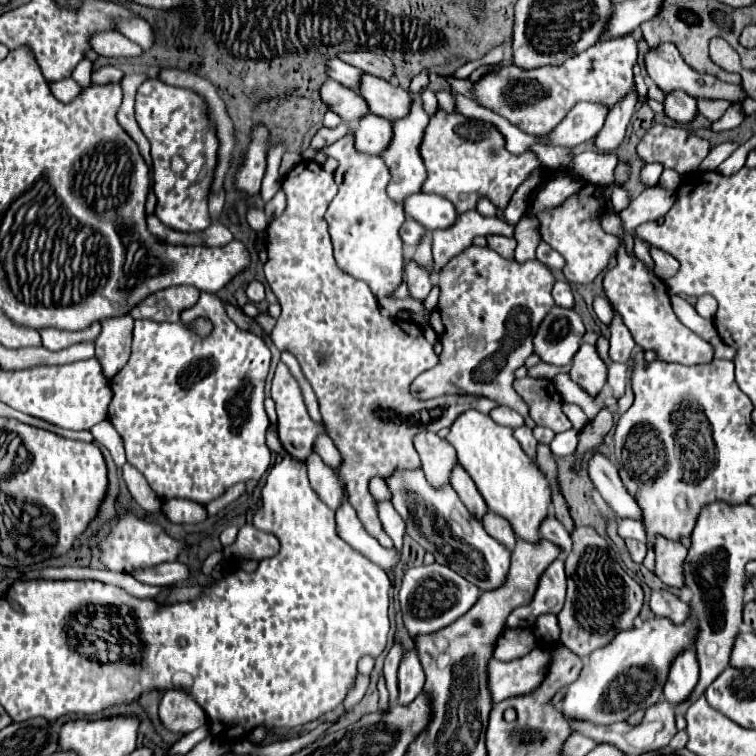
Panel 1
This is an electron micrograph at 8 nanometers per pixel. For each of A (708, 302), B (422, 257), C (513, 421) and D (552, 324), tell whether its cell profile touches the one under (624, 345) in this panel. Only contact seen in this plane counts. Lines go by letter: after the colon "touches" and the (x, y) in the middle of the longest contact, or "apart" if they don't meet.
A: apart
B: apart
C: apart
D: apart

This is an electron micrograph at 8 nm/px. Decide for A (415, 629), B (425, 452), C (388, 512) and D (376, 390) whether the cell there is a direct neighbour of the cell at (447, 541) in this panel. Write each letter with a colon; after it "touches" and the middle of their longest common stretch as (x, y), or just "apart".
A: touches (460, 575)
B: touches (431, 483)
C: touches (400, 515)
D: touches (403, 470)

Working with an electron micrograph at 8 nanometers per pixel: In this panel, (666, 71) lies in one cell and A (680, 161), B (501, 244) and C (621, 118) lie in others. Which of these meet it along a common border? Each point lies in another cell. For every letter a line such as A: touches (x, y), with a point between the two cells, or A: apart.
A: apart
B: apart
C: apart

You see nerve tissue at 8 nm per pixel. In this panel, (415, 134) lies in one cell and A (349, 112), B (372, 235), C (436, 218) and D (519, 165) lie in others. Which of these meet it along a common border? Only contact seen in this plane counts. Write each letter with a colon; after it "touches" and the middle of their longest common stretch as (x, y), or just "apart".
A: apart
B: touches (388, 182)
C: touches (410, 196)
D: touches (420, 153)

